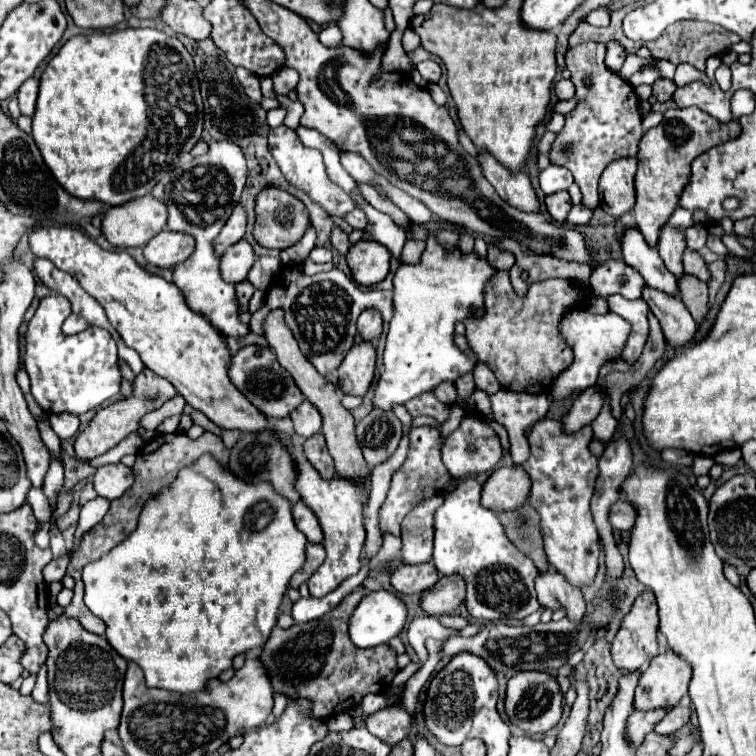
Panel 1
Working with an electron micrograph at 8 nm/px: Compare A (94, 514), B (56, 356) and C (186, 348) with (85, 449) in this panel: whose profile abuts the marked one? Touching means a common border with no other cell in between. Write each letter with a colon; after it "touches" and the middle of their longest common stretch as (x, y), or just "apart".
A: apart
B: touches (105, 404)
C: touches (163, 378)

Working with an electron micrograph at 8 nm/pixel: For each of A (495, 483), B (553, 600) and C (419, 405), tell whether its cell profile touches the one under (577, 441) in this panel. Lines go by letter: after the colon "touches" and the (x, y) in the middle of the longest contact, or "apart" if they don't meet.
A: touches (530, 482)
B: touches (565, 579)
C: apart

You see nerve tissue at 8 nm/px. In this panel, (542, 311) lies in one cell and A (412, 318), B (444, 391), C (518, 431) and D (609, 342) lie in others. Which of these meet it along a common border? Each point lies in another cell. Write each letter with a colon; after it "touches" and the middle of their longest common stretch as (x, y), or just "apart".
A: touches (483, 289)
B: apart
C: touches (524, 391)
D: touches (566, 344)

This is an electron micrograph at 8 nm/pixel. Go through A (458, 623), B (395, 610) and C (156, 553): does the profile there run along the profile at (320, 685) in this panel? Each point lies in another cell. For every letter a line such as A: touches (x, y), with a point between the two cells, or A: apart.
A: apart
B: touches (348, 631)
C: touches (268, 637)

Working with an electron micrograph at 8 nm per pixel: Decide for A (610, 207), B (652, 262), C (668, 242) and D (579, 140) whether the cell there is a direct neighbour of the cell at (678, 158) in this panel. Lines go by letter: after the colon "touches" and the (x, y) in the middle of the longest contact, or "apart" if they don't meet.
A: touches (633, 184)
B: touches (644, 237)
C: touches (664, 224)
D: touches (638, 145)

